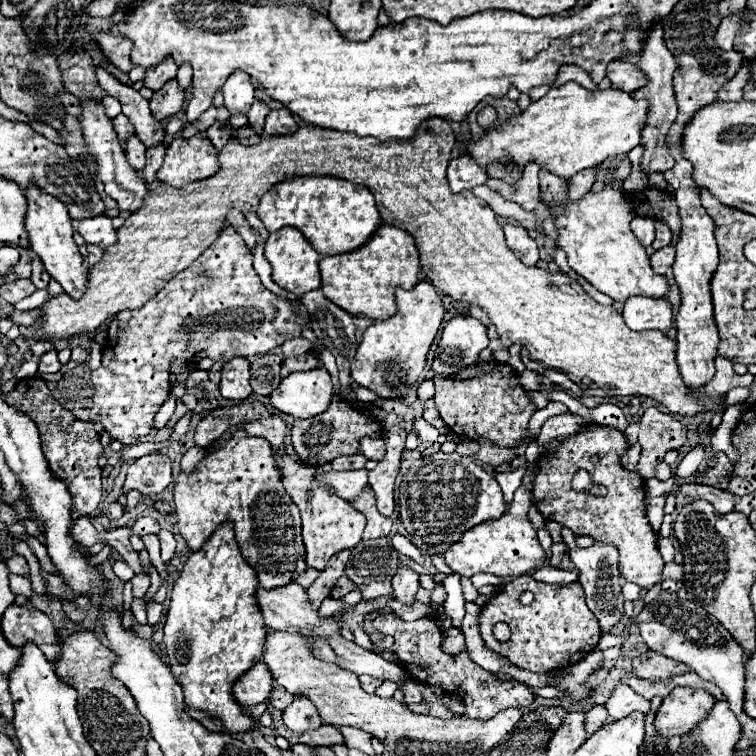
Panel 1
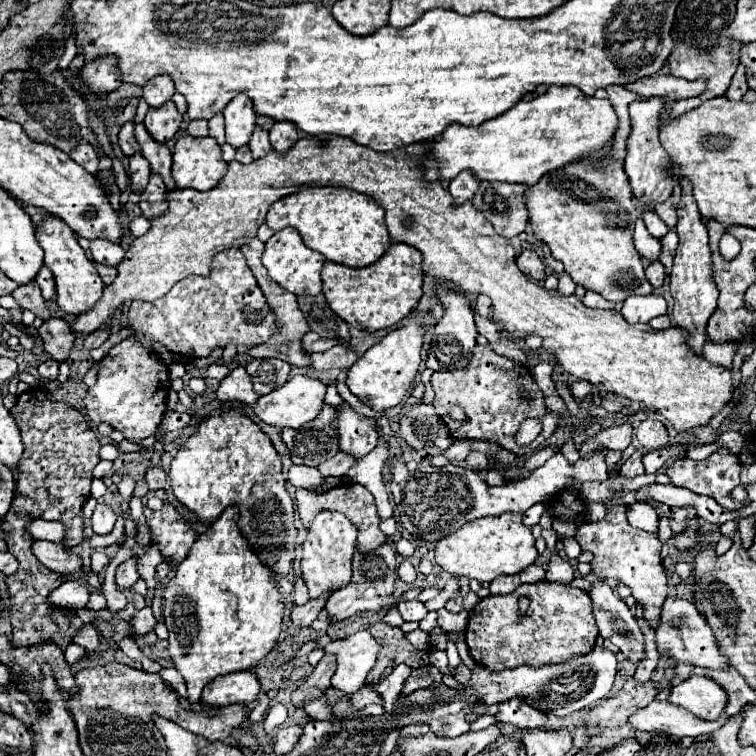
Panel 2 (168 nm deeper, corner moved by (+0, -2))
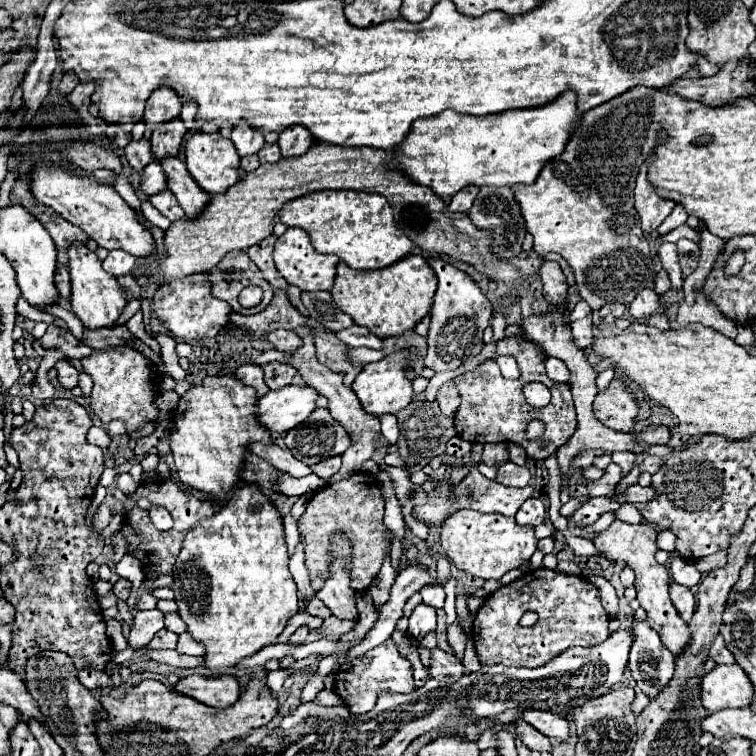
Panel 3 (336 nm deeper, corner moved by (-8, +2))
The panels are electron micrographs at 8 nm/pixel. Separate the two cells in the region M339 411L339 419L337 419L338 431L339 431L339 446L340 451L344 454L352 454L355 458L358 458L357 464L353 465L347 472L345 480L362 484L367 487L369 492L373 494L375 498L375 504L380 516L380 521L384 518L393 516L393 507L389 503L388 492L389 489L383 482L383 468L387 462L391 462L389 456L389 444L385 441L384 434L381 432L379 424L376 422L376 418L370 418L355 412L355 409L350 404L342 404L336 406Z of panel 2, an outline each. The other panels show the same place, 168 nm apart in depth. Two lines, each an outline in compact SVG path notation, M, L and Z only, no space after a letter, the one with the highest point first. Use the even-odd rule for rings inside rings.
M350 404L336 406L340 451L352 454L355 458L364 458L378 442L378 435L370 417L355 412Z
M371 418L375 432L378 435L378 442L375 448L366 454L364 458L358 459L357 464L353 465L347 472L345 480L362 484L367 487L375 498L375 504L380 516L380 521L384 518L393 516L393 507L389 503L389 489L383 482L383 468L387 462L391 462L389 456L389 444L385 441L384 434L381 432L376 418Z

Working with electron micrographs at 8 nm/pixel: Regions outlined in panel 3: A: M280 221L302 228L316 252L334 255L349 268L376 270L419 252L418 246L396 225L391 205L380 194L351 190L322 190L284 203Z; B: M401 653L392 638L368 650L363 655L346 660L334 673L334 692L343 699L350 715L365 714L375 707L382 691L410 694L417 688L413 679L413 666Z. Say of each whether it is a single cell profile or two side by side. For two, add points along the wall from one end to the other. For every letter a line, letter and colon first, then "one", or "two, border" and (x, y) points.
A: one
B: one

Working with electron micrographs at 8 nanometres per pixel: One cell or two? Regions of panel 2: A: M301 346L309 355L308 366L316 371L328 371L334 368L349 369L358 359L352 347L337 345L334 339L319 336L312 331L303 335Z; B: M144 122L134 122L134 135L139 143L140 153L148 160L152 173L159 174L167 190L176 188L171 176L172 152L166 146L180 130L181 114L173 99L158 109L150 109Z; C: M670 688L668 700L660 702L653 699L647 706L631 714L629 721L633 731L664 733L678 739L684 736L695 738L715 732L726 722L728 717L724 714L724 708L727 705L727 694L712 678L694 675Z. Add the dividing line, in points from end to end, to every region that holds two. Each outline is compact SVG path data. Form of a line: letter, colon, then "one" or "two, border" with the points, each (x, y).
A: two, border (336, 345), (332, 345), (321, 352), (308, 354)
B: two, border (144, 122), (147, 132), (156, 140), (164, 143)
C: two, border (667, 700), (706, 720), (715, 719), (723, 714)

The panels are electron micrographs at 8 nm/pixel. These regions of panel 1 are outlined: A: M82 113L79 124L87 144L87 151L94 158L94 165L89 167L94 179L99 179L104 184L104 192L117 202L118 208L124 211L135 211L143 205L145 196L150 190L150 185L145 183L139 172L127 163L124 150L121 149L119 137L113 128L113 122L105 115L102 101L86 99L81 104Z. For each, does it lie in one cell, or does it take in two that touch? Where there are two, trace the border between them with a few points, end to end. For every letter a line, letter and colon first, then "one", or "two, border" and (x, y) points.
A: one

